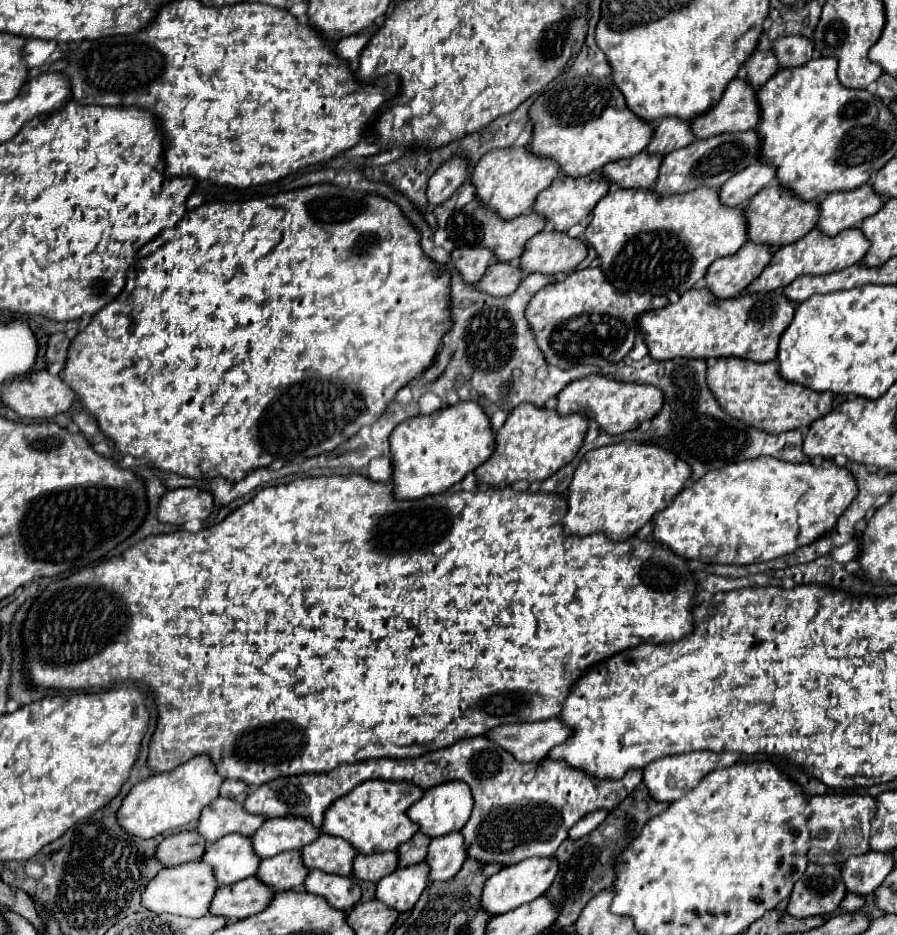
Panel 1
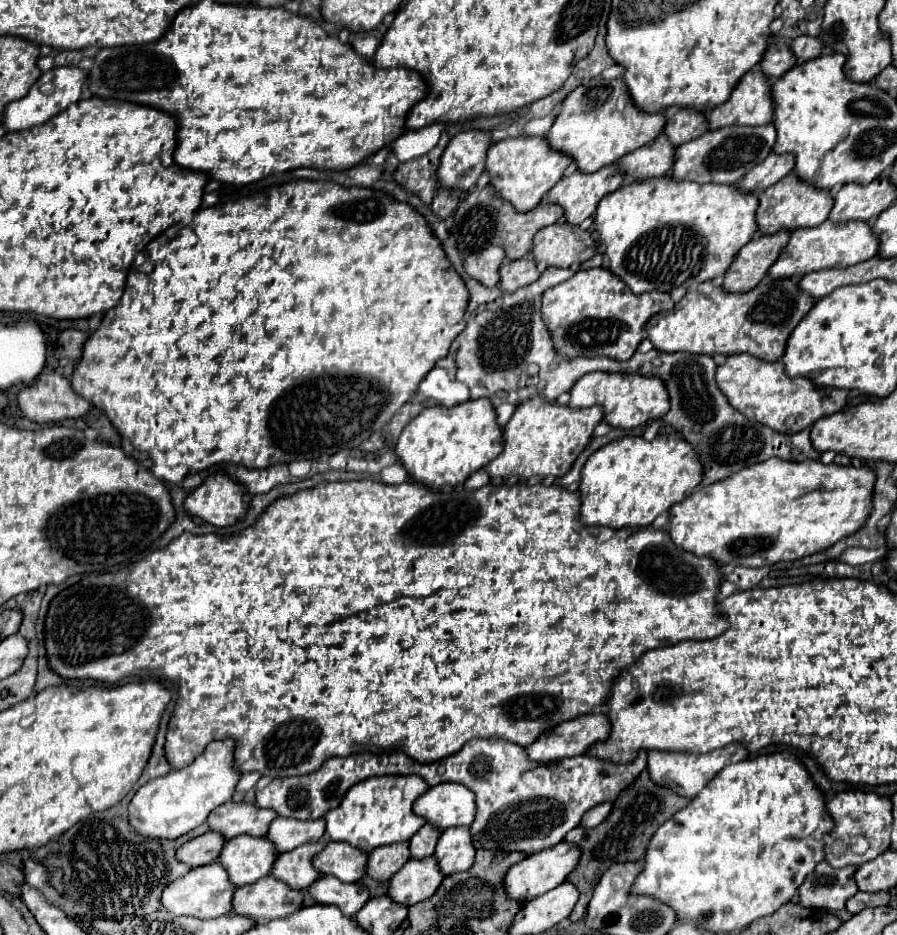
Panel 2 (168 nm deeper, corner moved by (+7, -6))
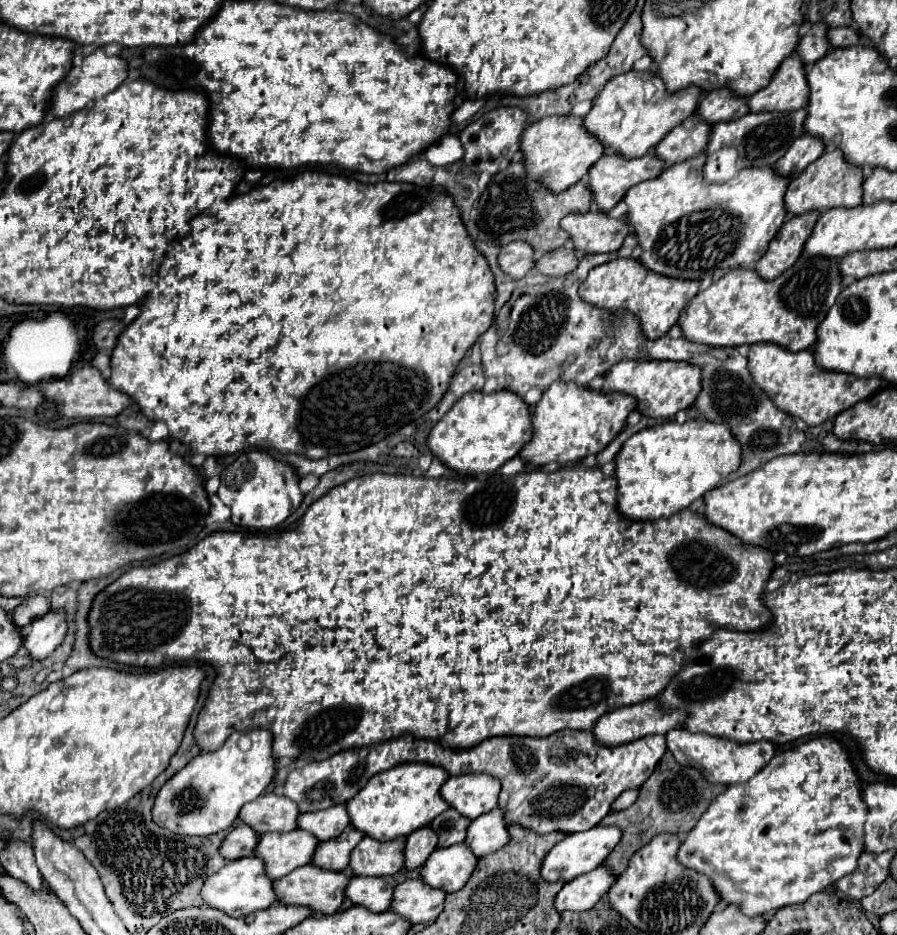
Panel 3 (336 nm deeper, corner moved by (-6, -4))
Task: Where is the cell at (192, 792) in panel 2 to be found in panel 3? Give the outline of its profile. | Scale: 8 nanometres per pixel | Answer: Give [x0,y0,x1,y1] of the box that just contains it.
[153,730,277,836]

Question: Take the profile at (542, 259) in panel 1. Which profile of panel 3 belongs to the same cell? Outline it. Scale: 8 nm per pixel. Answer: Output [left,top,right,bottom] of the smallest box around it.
[561,210,631,254]

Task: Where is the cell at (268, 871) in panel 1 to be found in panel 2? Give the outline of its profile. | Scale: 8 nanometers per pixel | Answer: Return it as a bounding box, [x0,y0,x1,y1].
[270,842,324,890]

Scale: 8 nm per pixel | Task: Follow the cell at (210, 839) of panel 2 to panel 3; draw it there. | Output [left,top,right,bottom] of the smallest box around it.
[221,824,257,860]

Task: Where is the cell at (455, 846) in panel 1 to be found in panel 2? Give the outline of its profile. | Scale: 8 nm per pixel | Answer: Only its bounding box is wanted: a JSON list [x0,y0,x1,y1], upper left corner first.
[434,828,474,876]

